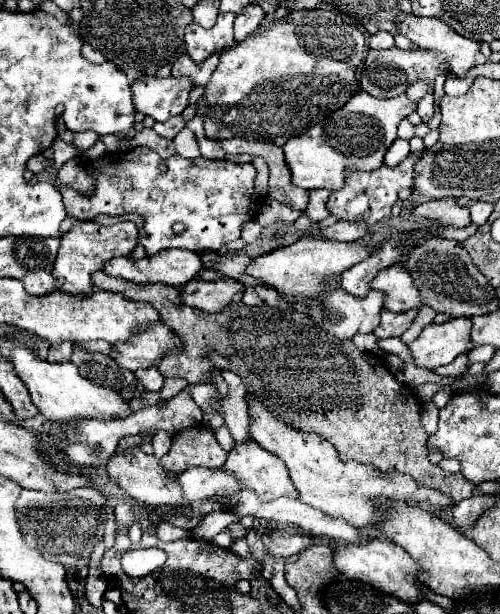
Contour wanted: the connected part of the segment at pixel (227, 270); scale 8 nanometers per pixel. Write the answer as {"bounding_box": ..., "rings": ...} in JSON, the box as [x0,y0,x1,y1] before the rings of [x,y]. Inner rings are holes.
{"bounding_box":[198,252,262,284],"rings":[[[200,252],[198,256],[202,256],[202,264],[204,268],[208,270],[214,270],[226,278],[234,278],[234,280],[240,280],[242,284],[262,284],[260,280],[254,280],[252,276],[248,276],[244,272],[246,264],[250,264],[250,256],[244,256],[244,254],[226,254],[226,256],[220,256],[218,252]]]}

